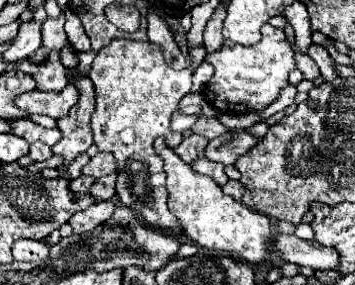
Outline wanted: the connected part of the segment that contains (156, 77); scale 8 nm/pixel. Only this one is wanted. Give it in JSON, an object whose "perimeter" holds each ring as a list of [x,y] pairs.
{"perimeter":[[[112,40],[104,46],[88,72],[88,78],[94,82],[96,92],[96,110],[92,114],[94,144],[98,150],[110,150],[118,164],[118,184],[116,192],[124,206],[132,208],[142,220],[168,230],[182,232],[180,222],[168,210],[168,192],[162,170],[162,160],[154,152],[154,140],[162,136],[168,146],[178,146],[182,134],[170,130],[172,112],[178,108],[178,102],[192,88],[192,74],[198,66],[190,62],[182,72],[172,70],[160,52],[160,46],[152,42],[134,42],[134,40]]]}

